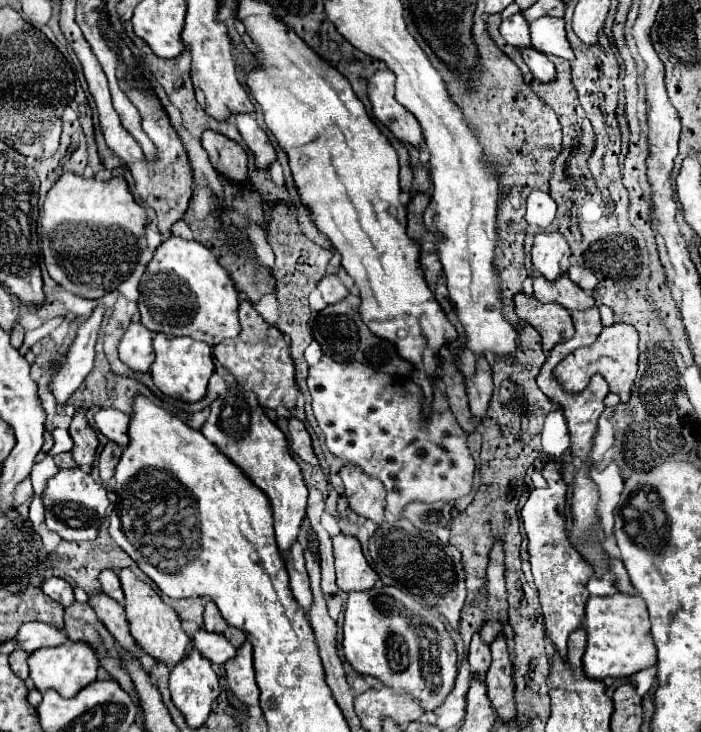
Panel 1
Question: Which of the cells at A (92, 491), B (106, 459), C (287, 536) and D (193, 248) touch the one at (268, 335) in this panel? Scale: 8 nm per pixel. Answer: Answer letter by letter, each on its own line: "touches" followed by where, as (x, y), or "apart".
A: apart
B: apart
C: touches (254, 395)
D: touches (239, 324)

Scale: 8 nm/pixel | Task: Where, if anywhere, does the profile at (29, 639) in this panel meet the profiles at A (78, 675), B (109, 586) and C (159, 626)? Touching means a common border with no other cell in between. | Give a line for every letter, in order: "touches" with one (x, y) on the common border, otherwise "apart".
A: touches (48, 646)
B: apart
C: apart

